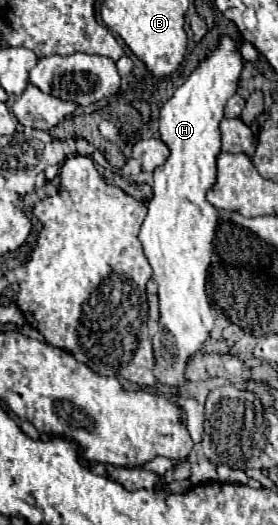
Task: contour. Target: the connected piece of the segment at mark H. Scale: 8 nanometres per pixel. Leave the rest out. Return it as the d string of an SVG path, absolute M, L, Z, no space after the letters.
M221 35L215 49L199 61L195 71L161 107L159 139L169 147L169 157L153 171L153 199L147 205L149 211L141 225L139 241L153 267L153 279L159 285L161 333L153 335L153 373L161 385L177 391L183 391L187 383L183 373L189 359L201 351L213 329L213 311L205 293L205 281L211 265L217 209L205 199L205 193L215 185L215 161L221 153L219 123L227 99L237 91L241 71L241 41Z

